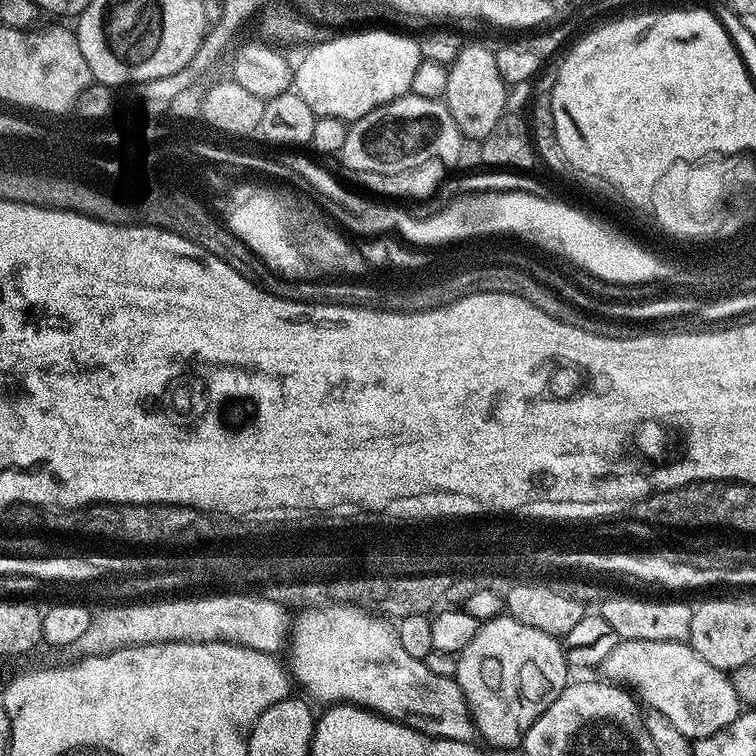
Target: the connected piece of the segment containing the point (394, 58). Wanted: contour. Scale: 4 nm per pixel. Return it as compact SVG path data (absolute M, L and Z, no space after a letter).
M376 28L373 32L348 32L345 36L336 34L332 40L313 44L309 52L294 68L294 91L303 102L310 106L317 117L333 116L345 122L351 122L370 114L378 106L389 104L399 96L411 93L414 82L414 70L418 70L422 59L420 45L415 39L403 36L400 32L383 32Z

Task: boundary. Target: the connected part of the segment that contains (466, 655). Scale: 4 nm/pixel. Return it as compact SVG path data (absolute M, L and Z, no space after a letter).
M510 615L495 616L492 620L483 621L478 630L478 634L474 634L474 638L470 641L470 646L466 646L466 650L462 650L456 657L458 662L458 674L456 681L458 686L464 691L464 696L468 699L468 708L472 711L475 727L480 728L480 732L492 744L497 744L500 750L505 748L516 748L524 739L524 735L530 730L530 726L534 726L534 722L540 717L550 706L550 702L554 702L554 698L558 698L558 694L562 694L562 690L570 683L570 669L564 660L564 649L561 641L550 634L542 634L542 630L534 630L534 626L522 626L522 622L518 622Z

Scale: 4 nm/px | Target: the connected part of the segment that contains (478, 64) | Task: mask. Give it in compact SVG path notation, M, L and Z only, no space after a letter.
M467 44L461 47L457 57L451 62L446 94L442 99L448 105L454 120L458 122L460 132L469 141L479 142L488 137L494 126L498 126L508 101L508 88L502 74L498 74L495 51L484 44Z

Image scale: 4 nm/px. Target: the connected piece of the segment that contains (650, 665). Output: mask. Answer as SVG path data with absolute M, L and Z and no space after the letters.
M620 640L604 660L602 672L609 681L638 688L643 703L666 714L691 741L731 728L742 711L740 695L734 690L729 673L710 666L687 642Z

